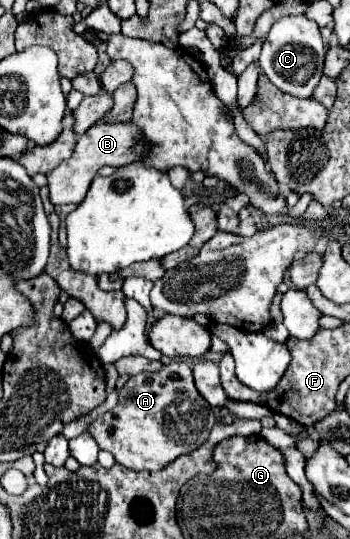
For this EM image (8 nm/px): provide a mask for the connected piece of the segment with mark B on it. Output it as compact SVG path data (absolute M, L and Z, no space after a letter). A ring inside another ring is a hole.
M95 124L89 128L75 144L75 152L69 160L63 160L59 168L55 168L51 174L47 174L47 186L49 186L49 198L51 204L79 204L83 196L87 194L87 188L91 180L97 176L97 170L103 166L127 166L135 162L139 156L131 150L135 142L139 140L139 128L133 124Z

